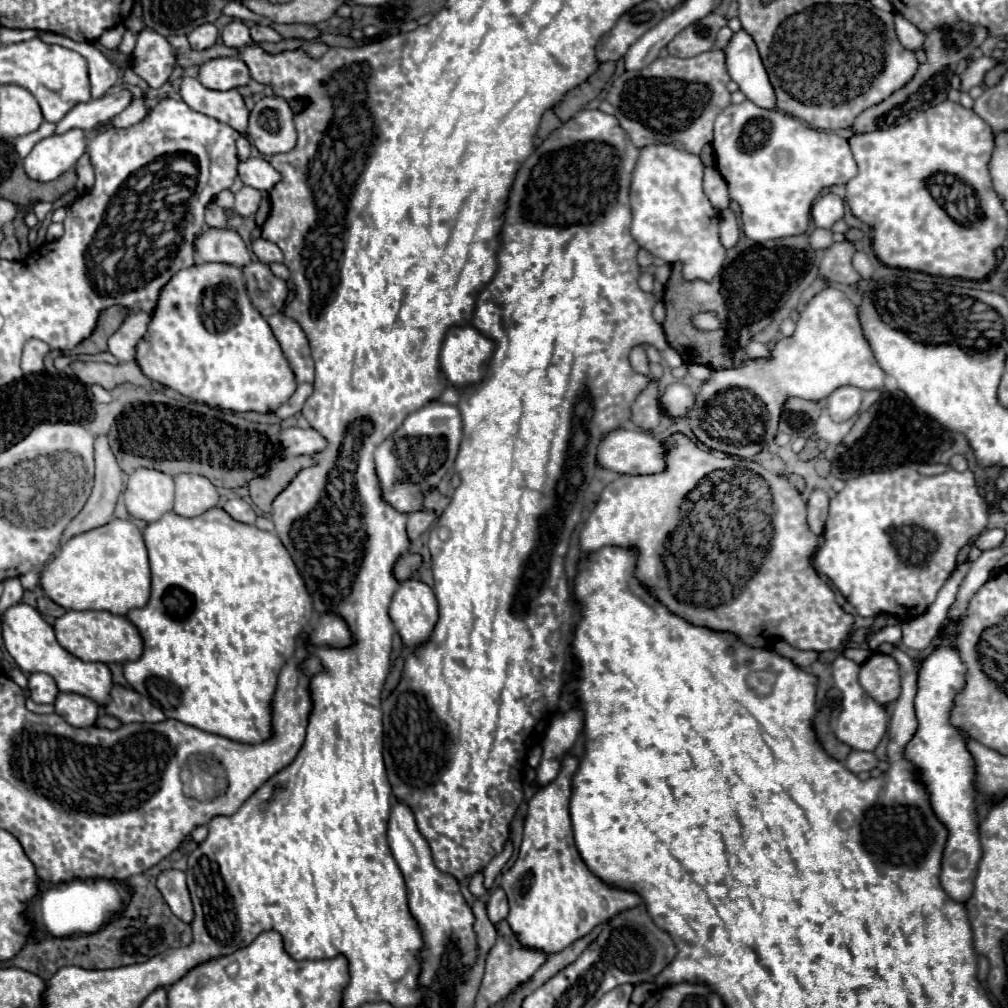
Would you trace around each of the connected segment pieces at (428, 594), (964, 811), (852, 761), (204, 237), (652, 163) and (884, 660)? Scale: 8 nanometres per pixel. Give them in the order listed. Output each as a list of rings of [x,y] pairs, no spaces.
[[[421,580],[403,582],[393,594],[389,616],[403,644],[419,648],[419,644],[431,638],[431,628],[435,628],[435,620],[439,620],[433,590]]]
[[[951,632],[919,670],[919,692],[915,696],[915,714],[919,720],[919,728],[905,748],[905,758],[919,768],[919,778],[929,792],[931,806],[937,818],[949,830],[943,852],[941,886],[953,900],[967,900],[973,892],[973,878],[977,874],[981,846],[975,822],[975,790],[971,786],[975,778],[973,760],[965,748],[965,736],[949,722],[953,696],[965,686],[965,664],[949,646],[949,636]]]
[[[851,752],[845,760],[843,760],[845,768],[851,770],[853,774],[859,774],[859,772],[869,772],[877,766],[877,758],[873,752]]]
[[[207,228],[195,240],[195,262],[219,262],[243,268],[251,262],[251,250],[237,232]]]
[[[651,144],[639,150],[631,180],[631,236],[643,250],[657,258],[667,262],[681,260],[683,278],[687,282],[713,280],[727,256],[719,240],[719,212],[703,192],[703,172],[705,164],[697,154],[675,148],[673,144]]]
[[[875,652],[867,662],[861,664],[859,684],[877,704],[887,706],[901,694],[897,662],[889,654]]]

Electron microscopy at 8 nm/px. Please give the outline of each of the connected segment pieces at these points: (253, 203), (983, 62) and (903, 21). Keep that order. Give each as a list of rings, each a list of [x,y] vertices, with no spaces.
[[[243,186],[243,188],[235,194],[235,208],[233,208],[233,210],[235,210],[237,214],[241,214],[243,218],[247,218],[247,216],[255,214],[259,202],[261,202],[261,192],[255,190],[255,188],[251,188],[251,186]]]
[[[981,56],[979,60],[973,60],[969,64],[969,68],[961,74],[961,90],[969,90],[975,84],[983,84],[983,78],[991,68],[995,68],[993,58]]]
[[[897,12],[893,14],[893,20],[895,20],[895,30],[897,30],[897,36],[899,36],[899,42],[905,48],[913,50],[917,54],[917,60],[923,64],[923,60],[927,60],[925,54],[923,54],[923,50],[921,50],[923,48],[925,34],[919,32],[919,28],[915,28],[915,24],[911,24],[907,18],[899,16]]]

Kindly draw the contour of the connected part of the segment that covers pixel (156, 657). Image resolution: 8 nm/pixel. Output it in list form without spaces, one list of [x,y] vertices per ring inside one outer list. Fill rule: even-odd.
[[[211,508],[197,518],[181,518],[169,512],[161,520],[149,524],[143,530],[143,536],[151,564],[151,598],[145,608],[135,608],[127,614],[127,618],[137,626],[145,642],[143,656],[123,666],[127,682],[145,698],[153,698],[151,702],[159,706],[167,718],[195,726],[203,732],[227,736],[229,740],[239,740],[243,744],[259,744],[259,740],[267,740],[267,736],[271,736],[271,692],[275,692],[275,680],[279,678],[279,668],[283,668],[283,664],[293,656],[299,636],[311,624],[311,618],[315,614],[311,596],[307,592],[307,586],[303,584],[303,576],[299,576],[299,570],[291,560],[291,554],[287,552],[287,548],[283,548],[281,540],[275,534],[259,530],[257,526],[241,524],[221,508]]]

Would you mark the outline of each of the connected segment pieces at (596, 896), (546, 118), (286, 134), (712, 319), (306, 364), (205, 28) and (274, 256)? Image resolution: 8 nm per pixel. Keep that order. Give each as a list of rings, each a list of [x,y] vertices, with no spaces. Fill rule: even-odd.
[[[567,754],[563,758],[557,778],[539,788],[529,800],[529,810],[525,818],[523,844],[519,858],[507,874],[501,878],[503,890],[509,898],[509,926],[517,932],[525,946],[539,948],[547,954],[555,954],[575,942],[577,938],[589,934],[597,924],[609,920],[625,908],[635,908],[641,904],[641,896],[631,890],[615,888],[597,878],[579,856],[569,816],[571,780],[579,768],[579,758]]]
[[[549,108],[545,114],[543,114],[543,120],[541,120],[541,126],[539,126],[539,132],[537,132],[537,136],[541,138],[541,140],[545,140],[555,128],[559,128],[563,122],[557,118],[557,114],[553,112],[553,108]]]
[[[261,98],[249,114],[247,136],[263,156],[291,152],[297,142],[293,112],[283,98]]]
[[[701,312],[695,316],[695,326],[699,330],[713,330],[713,328],[719,328],[719,320],[713,312]]]
[[[277,312],[267,318],[283,354],[287,356],[297,382],[313,382],[315,380],[315,366],[309,352],[307,336],[299,322],[289,318],[285,312]]]
[[[201,24],[189,34],[191,50],[207,50],[217,42],[217,28],[213,24]]]
[[[263,238],[255,240],[255,242],[251,244],[251,250],[253,250],[253,254],[255,254],[263,264],[283,262],[283,252],[279,250],[277,244],[273,244],[273,242],[269,242],[269,240],[263,240]]]

